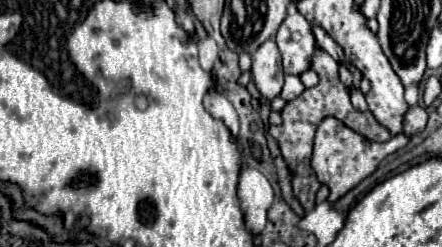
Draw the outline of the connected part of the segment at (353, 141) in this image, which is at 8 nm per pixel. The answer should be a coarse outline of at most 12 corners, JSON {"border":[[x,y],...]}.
{"border":[[325,117],[315,133],[311,167],[331,189],[333,205],[405,147],[361,137]]}

